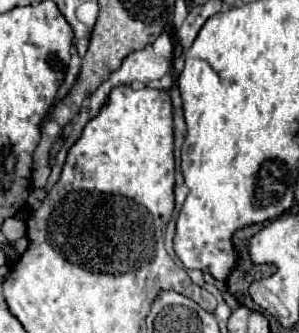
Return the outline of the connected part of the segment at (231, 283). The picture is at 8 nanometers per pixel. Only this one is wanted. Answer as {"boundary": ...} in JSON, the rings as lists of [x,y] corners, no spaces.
{"boundary":[[[243,228],[233,236],[233,244],[237,248],[239,262],[237,262],[237,268],[231,272],[231,276],[227,278],[229,292],[239,300],[239,304],[247,306],[249,310],[255,306],[249,296],[249,286],[251,286],[251,282],[255,282],[255,274],[257,274],[257,266],[251,262],[249,248],[245,244],[251,236],[253,236],[251,228]]]}

